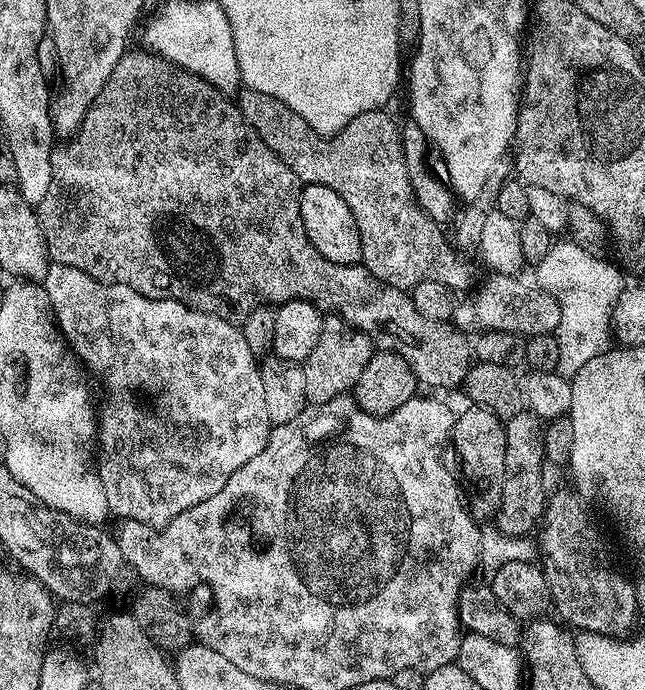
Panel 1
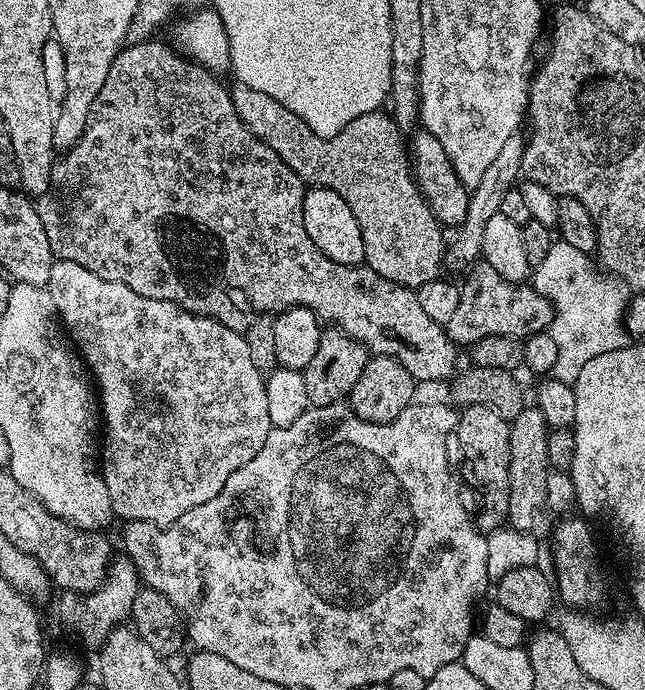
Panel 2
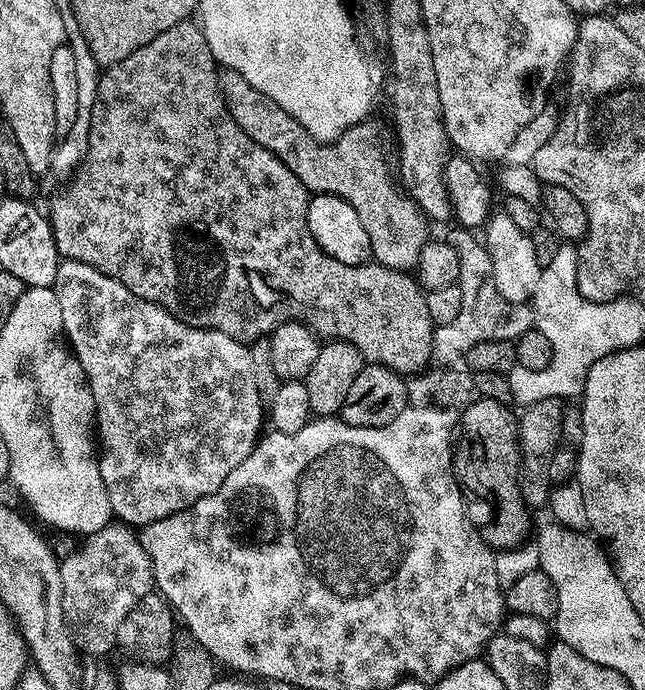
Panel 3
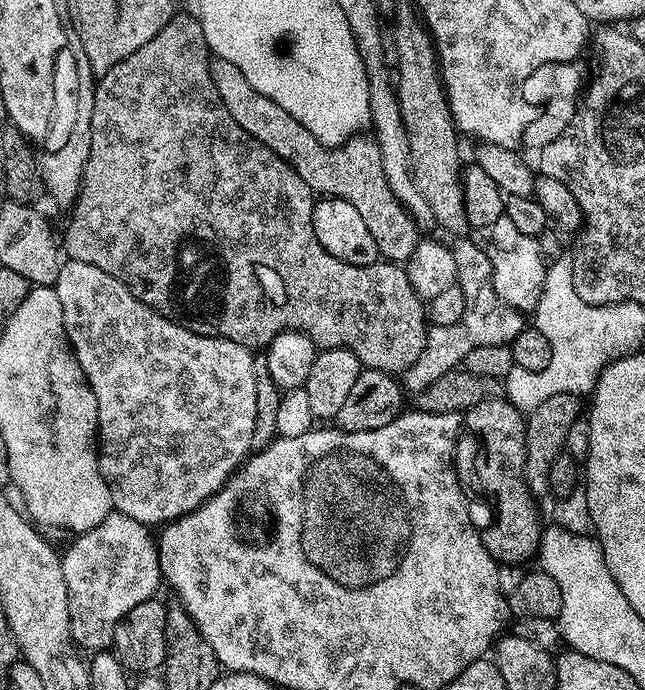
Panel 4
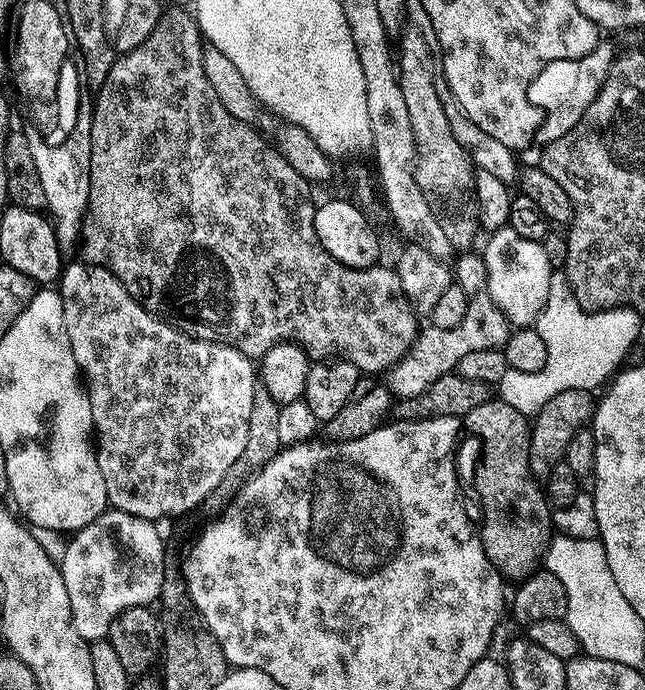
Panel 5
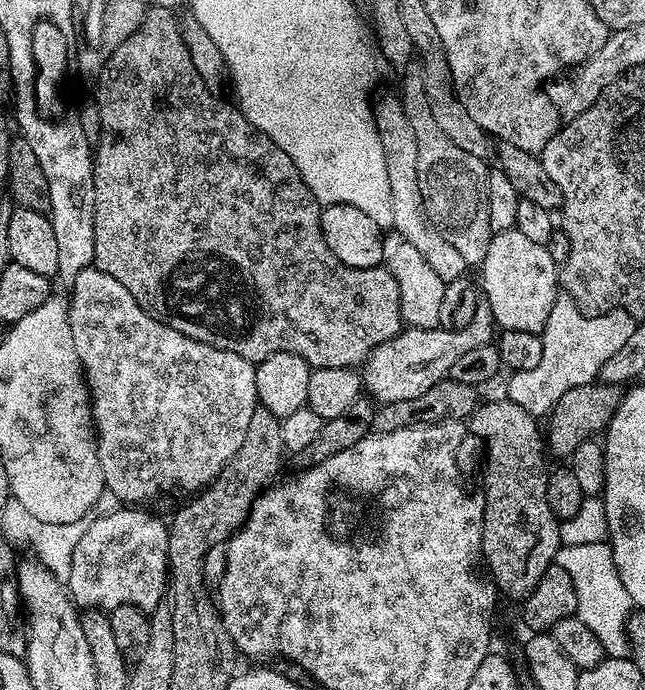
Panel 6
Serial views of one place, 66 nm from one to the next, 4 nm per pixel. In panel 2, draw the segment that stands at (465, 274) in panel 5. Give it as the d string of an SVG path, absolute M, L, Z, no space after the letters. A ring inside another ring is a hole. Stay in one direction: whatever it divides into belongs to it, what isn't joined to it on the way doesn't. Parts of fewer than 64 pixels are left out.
M482 258L467 269L464 278L458 310L446 325L448 336L457 346L471 346L487 336L527 338L551 329L552 304L527 283L512 284Z

